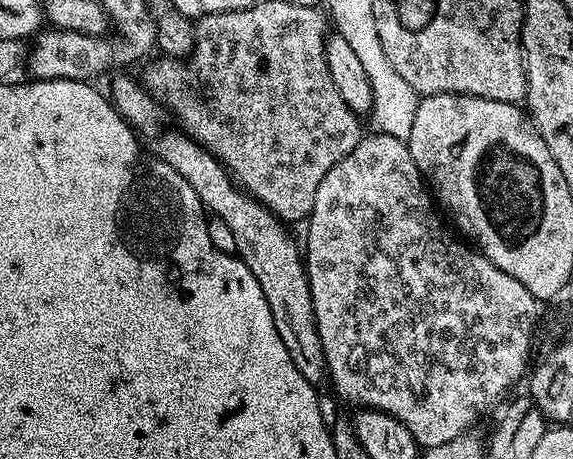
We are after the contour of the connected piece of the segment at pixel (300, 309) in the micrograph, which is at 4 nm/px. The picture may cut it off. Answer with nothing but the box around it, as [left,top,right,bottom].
[149,133,325,385]

